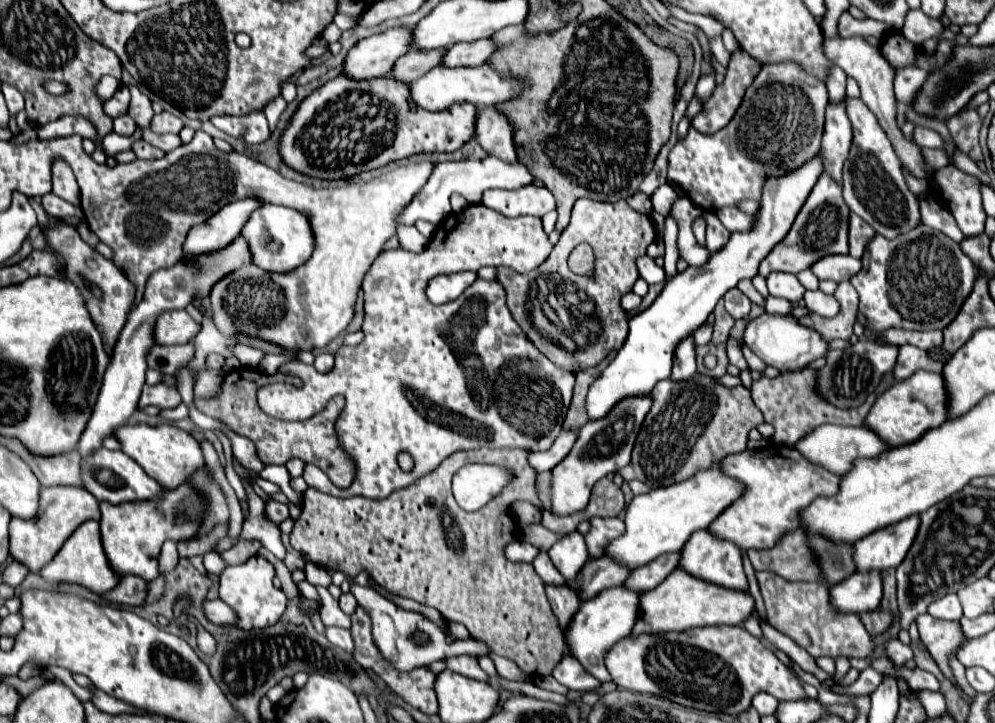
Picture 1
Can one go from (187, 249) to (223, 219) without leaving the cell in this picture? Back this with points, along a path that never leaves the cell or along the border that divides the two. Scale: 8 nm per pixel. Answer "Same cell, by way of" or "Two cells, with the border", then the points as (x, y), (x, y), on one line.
Same cell, by way of (209, 239)

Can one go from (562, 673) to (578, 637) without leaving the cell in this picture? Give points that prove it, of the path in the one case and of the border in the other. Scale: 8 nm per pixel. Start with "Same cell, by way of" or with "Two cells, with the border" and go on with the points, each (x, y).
Two cells, with the border (566, 654), (578, 660), (584, 667), (584, 670), (587, 670), (601, 683)

